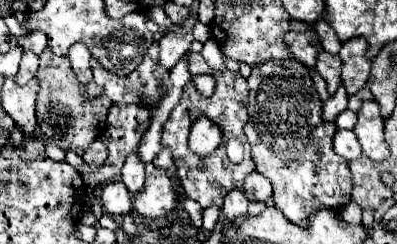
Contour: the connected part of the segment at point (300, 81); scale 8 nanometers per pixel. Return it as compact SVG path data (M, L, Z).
M269 60L261 68L253 68L249 76L249 122L245 124L245 136L251 146L251 158L265 178L273 184L273 202L285 214L285 218L301 228L309 224L313 212L329 208L339 210L351 202L351 172L347 160L333 152L335 124L323 122L321 100L309 76L309 68L297 60Z

